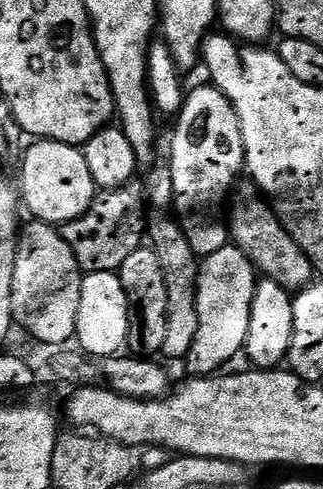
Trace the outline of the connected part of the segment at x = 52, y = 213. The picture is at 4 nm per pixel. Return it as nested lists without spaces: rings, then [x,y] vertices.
[[[36,139],[31,149],[28,147],[22,153],[21,165],[23,169],[19,172],[17,188],[21,193],[21,204],[24,209],[32,212],[36,221],[44,224],[54,224],[62,226],[73,222],[77,218],[84,216],[89,210],[89,206],[95,201],[97,189],[93,182],[93,174],[89,174],[89,166],[83,157],[82,147],[65,142],[53,142],[52,140]]]

